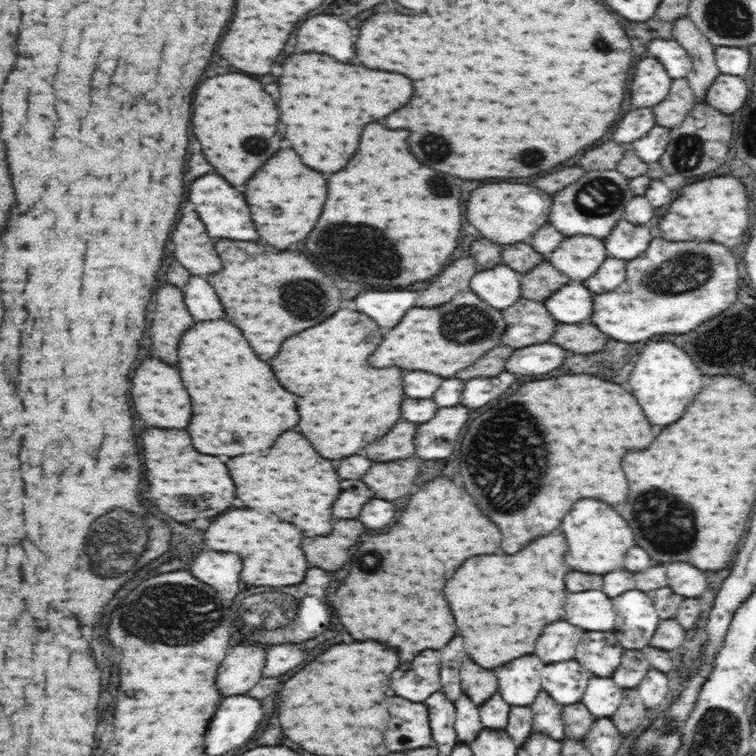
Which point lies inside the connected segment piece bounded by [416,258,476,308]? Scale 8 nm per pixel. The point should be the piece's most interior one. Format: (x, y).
(443, 288)

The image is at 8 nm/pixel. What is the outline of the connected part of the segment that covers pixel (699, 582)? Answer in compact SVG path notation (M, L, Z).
M688 562L666 564L670 588L686 598L698 598L706 590L706 574Z

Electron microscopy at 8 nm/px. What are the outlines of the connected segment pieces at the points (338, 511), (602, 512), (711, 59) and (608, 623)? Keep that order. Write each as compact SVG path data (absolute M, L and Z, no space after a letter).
M340 480L340 498L336 498L332 506L334 518L358 518L364 505L374 494L362 480Z
M584 498L576 502L576 506L572 506L572 510L568 512L568 518L564 518L564 522L560 524L560 530L564 532L568 540L566 564L578 572L590 572L590 574L603 576L620 569L620 566L624 564L626 552L632 546L636 546L632 530L626 528L626 520L610 504L604 504L592 498Z
M689 15L672 21L673 39L688 51L692 59L692 70L687 74L697 102L704 102L708 88L721 73L715 61L715 47L708 37L694 24Z
M584 590L568 594L566 620L585 631L612 631L616 611L612 599L602 590Z

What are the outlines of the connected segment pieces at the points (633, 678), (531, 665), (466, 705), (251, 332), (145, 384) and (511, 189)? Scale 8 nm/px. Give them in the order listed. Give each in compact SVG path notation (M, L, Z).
M623 650L620 666L614 671L613 678L616 685L622 690L639 686L640 680L650 670L649 662L640 654L641 650Z
M534 654L500 666L500 670L494 670L497 691L510 706L529 707L542 690L540 668L544 668L544 662Z
M466 694L458 697L454 702L455 716L455 731L459 743L472 742L478 733L484 728L479 717L479 706L472 703L470 697Z
M224 238L216 242L216 252L222 258L222 270L218 274L208 276L208 282L212 282L212 288L218 292L218 298L226 312L226 320L240 326L242 334L248 338L258 358L268 360L276 356L282 342L288 336L294 336L306 328L312 328L324 322L336 310L340 310L340 300L342 300L340 290L324 272L316 270L316 266L302 254L294 254L294 252L274 254L272 250L262 250L254 242L232 242Z
M146 358L140 362L132 376L132 402L136 412L140 414L142 422L156 428L186 428L188 420L192 416L192 404L188 398L188 392L182 384L182 378L176 368L168 366L166 362L160 362L158 358Z
M498 182L472 190L466 204L466 220L474 224L484 238L498 242L502 246L515 245L519 242L528 242L528 238L532 238L532 234L548 222L550 206L552 206L552 196L538 188Z

